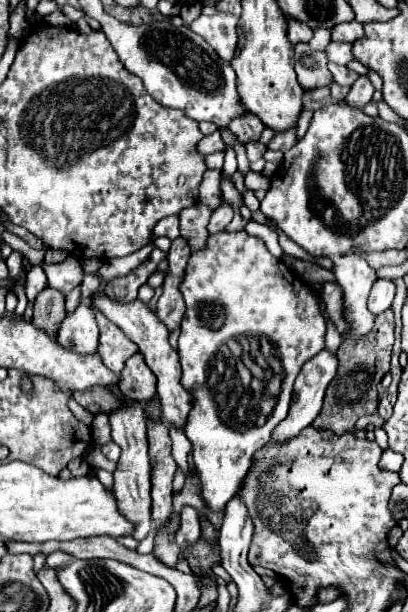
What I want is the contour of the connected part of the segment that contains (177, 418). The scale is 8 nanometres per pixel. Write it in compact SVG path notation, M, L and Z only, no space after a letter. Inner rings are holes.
M92 297L96 307L114 323L118 325L126 337L130 337L130 341L134 341L140 349L140 353L144 355L144 359L148 359L148 367L150 371L156 375L158 379L158 399L162 405L162 419L170 425L170 427L178 427L184 429L186 427L186 419L190 415L190 409L194 407L194 397L190 395L190 391L180 383L180 361L178 361L178 353L170 347L168 343L168 331L166 327L158 321L156 313L150 311L144 303L134 301L130 305L120 305L110 301L108 297Z

